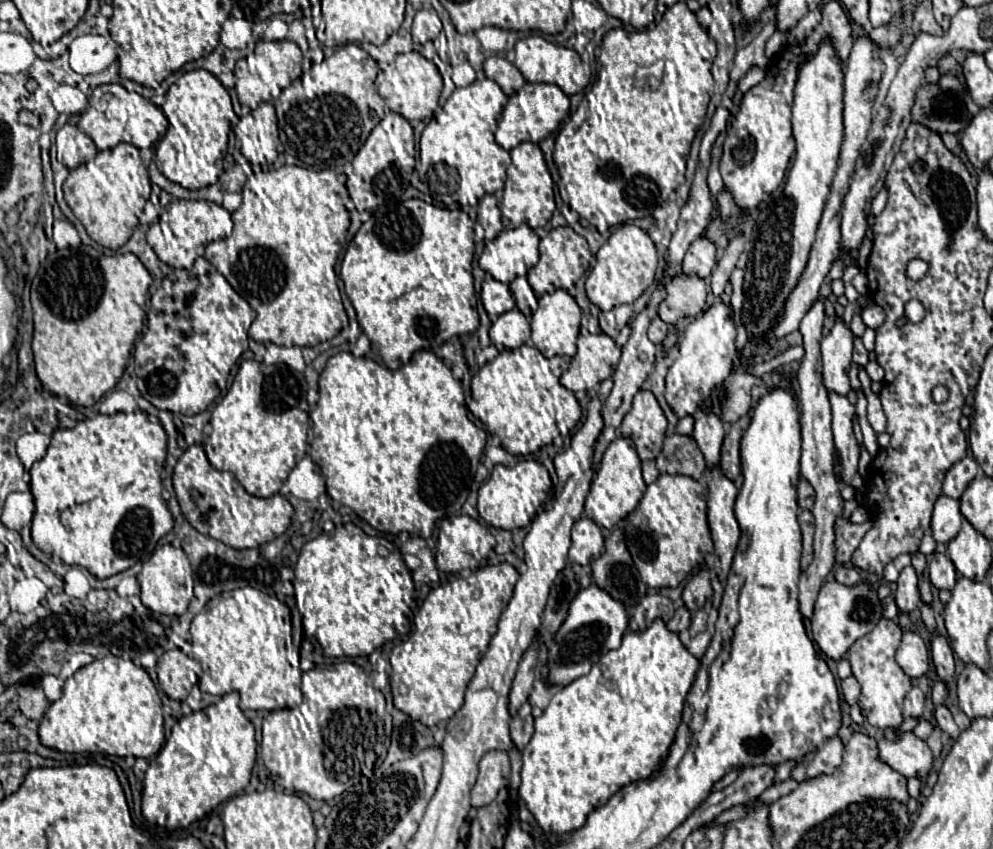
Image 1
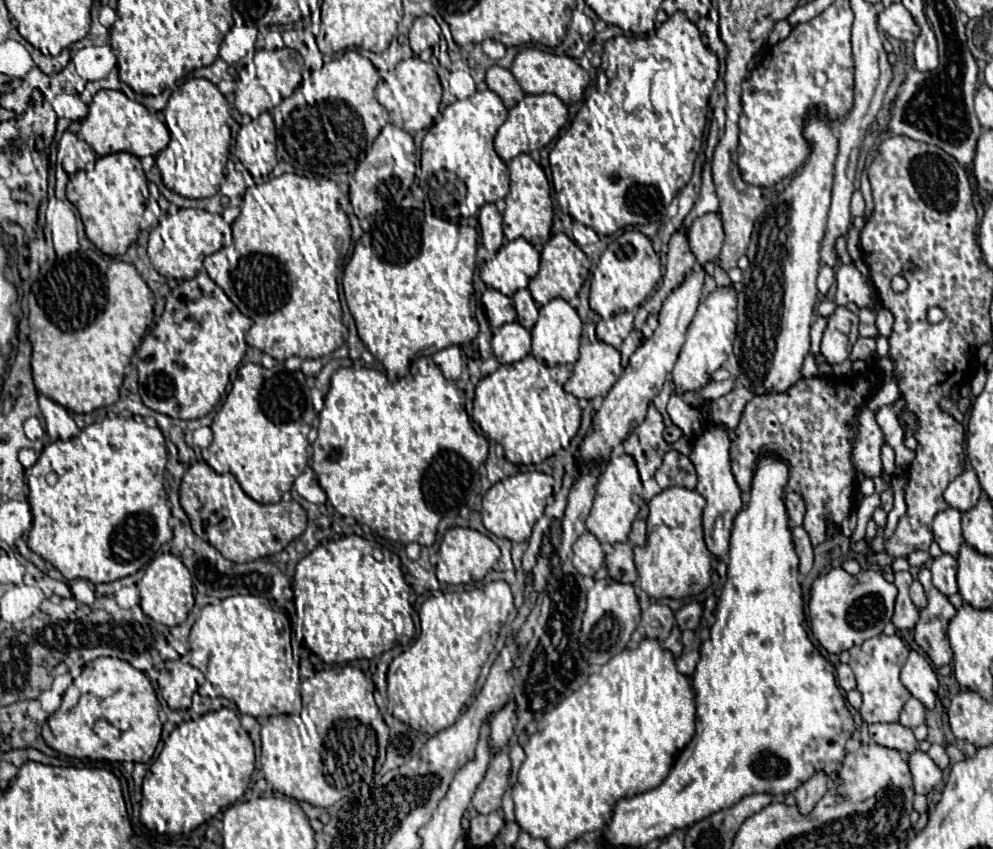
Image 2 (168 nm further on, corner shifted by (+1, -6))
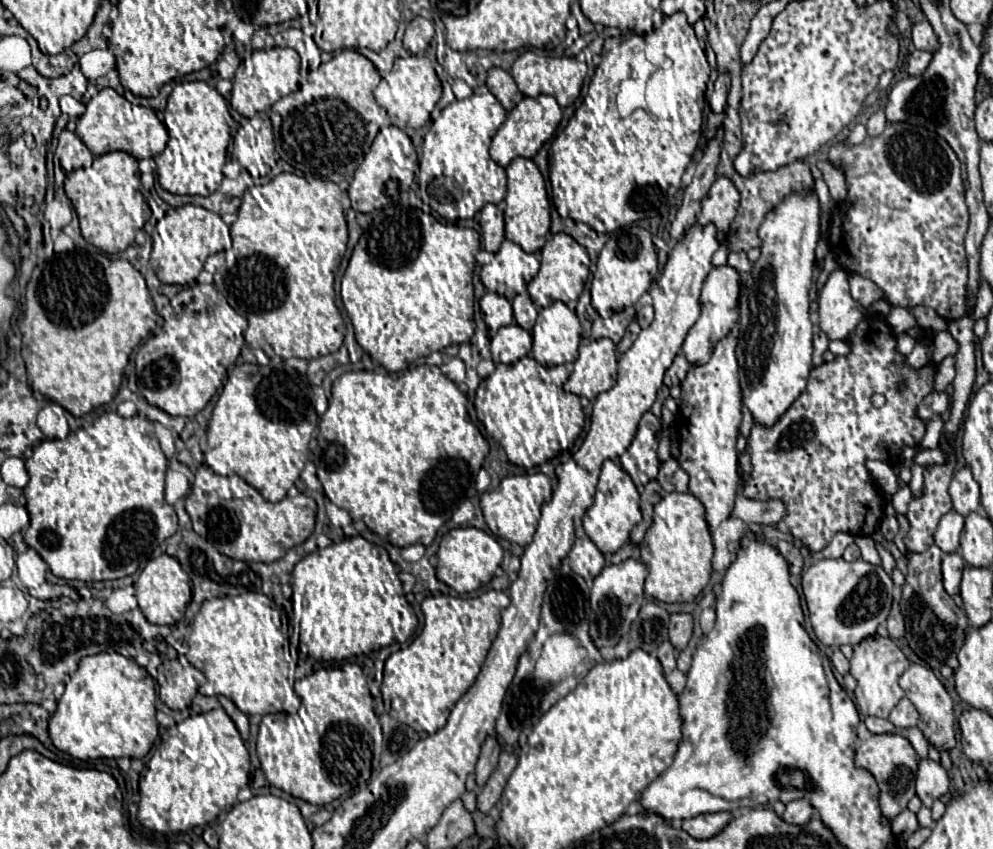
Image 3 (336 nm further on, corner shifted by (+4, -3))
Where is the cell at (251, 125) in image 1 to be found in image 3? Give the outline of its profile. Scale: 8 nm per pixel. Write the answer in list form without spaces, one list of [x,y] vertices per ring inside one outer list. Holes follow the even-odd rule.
[[[259,113],[259,127],[255,120],[242,125],[233,139],[233,157],[254,178],[267,175],[276,165],[272,123],[265,113]]]

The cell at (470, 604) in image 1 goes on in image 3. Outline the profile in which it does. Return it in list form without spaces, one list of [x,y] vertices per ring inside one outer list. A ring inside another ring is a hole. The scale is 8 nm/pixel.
[[[486,591],[478,597],[426,597],[422,601],[424,629],[402,651],[385,661],[381,695],[390,717],[426,733],[446,725],[454,703],[470,689],[486,659],[486,653],[500,629],[500,611],[510,605],[502,591]]]

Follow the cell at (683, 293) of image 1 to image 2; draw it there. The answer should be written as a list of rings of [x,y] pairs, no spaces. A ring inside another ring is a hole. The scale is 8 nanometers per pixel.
[[[675,232],[673,238],[669,240],[669,252],[667,252],[667,266],[665,266],[665,276],[663,276],[663,284],[659,286],[659,290],[651,296],[651,300],[647,300],[643,304],[647,314],[659,314],[665,298],[685,282],[687,274],[693,272],[693,268],[697,268],[697,260],[695,256],[691,256],[691,250],[687,248],[687,238],[683,236],[683,232]]]

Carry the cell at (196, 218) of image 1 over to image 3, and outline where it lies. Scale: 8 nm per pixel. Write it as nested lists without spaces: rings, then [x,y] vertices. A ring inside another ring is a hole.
[[[184,205],[178,209],[168,209],[166,215],[156,223],[152,233],[150,265],[162,283],[186,285],[196,281],[204,269],[204,261],[210,255],[226,251],[230,245],[230,226],[222,221],[220,215],[198,205]]]

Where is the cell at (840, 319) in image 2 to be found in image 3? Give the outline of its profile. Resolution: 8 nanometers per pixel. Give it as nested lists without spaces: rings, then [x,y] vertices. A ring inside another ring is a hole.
[[[834,269],[828,275],[828,281],[818,295],[818,305],[820,329],[828,335],[828,339],[844,341],[844,337],[856,329],[856,321],[860,321],[866,313],[866,309],[852,299],[848,273],[844,269]]]

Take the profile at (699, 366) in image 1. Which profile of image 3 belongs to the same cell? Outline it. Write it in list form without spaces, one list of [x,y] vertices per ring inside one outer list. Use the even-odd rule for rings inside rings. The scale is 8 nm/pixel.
[[[722,265],[722,267],[714,267],[702,287],[702,295],[700,295],[700,305],[702,305],[702,313],[698,317],[698,321],[692,325],[692,329],[686,335],[686,341],[682,345],[682,353],[686,355],[686,359],[694,365],[700,361],[708,361],[708,357],[712,355],[714,345],[726,337],[730,333],[730,329],[734,327],[734,323],[738,321],[738,295],[740,295],[740,275],[734,267],[730,265]]]

